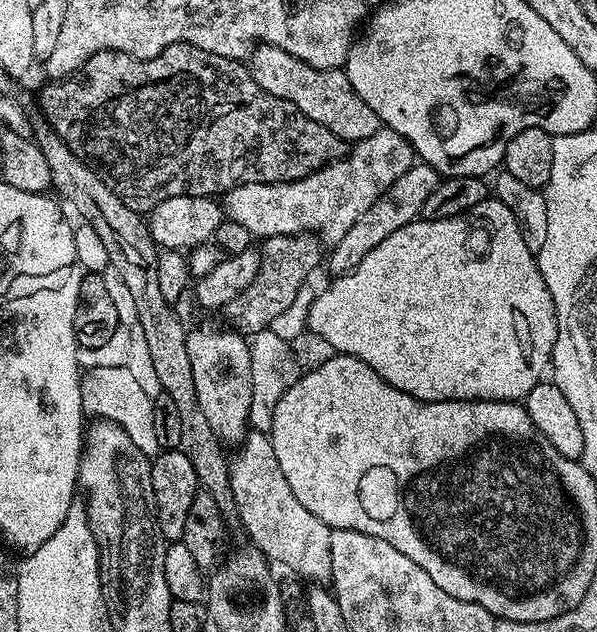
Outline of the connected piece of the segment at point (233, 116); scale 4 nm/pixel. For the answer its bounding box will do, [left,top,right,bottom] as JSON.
[39,42,349,216]

